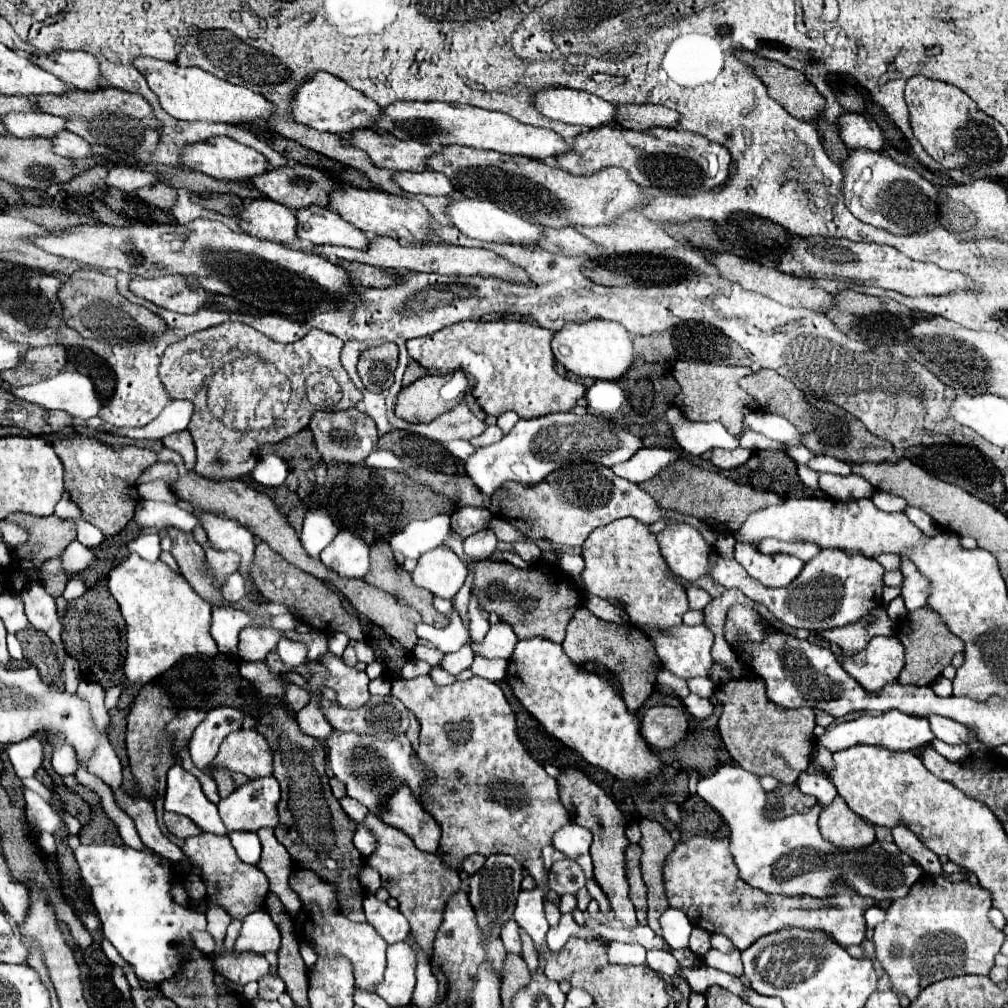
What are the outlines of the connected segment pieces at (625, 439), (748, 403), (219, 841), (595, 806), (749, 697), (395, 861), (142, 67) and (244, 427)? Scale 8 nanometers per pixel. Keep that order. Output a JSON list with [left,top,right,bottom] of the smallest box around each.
[[465,412,643,496],[673,360,759,436],[183,832,269,920],[557,768,637,928],[715,680,815,784],[363,814,459,956],[133,56,273,124],[159,322,363,480]]

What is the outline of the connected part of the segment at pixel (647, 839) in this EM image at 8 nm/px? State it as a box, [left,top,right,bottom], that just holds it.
[641,820,675,934]

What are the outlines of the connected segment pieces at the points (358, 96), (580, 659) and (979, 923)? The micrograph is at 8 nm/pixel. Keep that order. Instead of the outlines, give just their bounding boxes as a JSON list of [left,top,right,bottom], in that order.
[[289,72,381,134],[563,606,661,712],[875,874,1005,1000]]

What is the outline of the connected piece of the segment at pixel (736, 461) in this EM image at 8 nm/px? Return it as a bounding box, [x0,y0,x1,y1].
[711,448,751,470]

